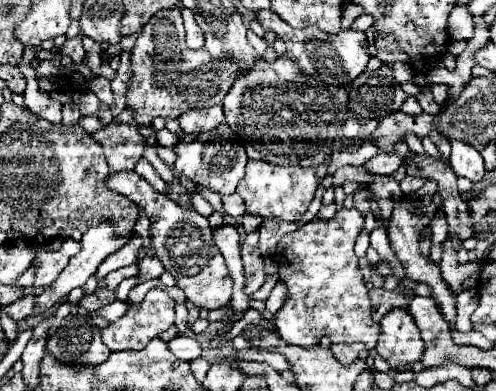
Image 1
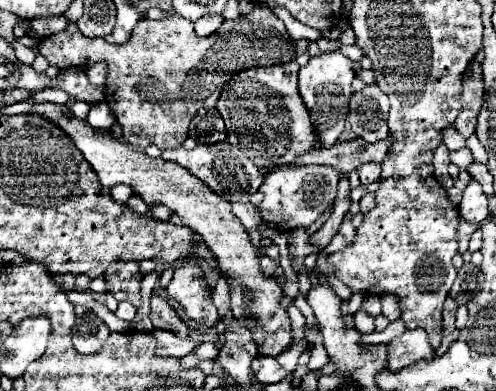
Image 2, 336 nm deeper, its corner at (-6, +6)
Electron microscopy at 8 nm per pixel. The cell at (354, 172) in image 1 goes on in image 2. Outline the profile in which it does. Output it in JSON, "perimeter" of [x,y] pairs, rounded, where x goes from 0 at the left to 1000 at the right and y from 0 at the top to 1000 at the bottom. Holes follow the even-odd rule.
{"perimeter":[[[942,376],[907,389],[907,412],[929,435],[942,435],[944,425],[954,414],[952,391]]]}

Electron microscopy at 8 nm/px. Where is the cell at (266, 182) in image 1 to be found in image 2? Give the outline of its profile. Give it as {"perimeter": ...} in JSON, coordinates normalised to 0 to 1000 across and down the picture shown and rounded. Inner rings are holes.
{"perimeter":[[[581,422],[560,427],[524,473],[524,488],[532,494],[532,514],[520,524],[528,560],[536,570],[560,575],[560,586],[569,591],[589,591],[605,581],[621,586],[677,509],[681,463],[685,442],[657,422],[621,422],[613,432],[585,432]]]}

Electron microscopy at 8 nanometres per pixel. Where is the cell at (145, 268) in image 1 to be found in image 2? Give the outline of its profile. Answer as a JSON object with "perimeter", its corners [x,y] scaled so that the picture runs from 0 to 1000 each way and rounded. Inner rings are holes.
{"perimeter":[[[306,754],[306,801],[302,816],[310,826],[310,836],[331,841],[331,847],[347,847],[359,862],[379,862],[379,836],[371,831],[371,821],[347,795],[347,785],[339,780],[339,770],[323,754]]]}

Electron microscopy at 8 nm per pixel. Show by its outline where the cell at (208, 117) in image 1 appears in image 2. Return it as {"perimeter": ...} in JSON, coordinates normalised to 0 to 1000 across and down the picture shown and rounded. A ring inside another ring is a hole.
{"perimeter":[[[403,279],[383,320],[383,350],[403,371],[427,371],[456,361],[456,330],[444,289],[435,279]]]}

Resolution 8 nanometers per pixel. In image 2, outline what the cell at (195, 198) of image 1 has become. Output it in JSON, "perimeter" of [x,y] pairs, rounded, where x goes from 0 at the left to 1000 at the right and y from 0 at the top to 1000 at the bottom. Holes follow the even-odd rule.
{"perimeter":[[[468,519],[468,545],[488,565],[488,575],[496,586],[504,581],[520,581],[528,570],[528,555],[524,555],[524,540],[516,524],[508,519]]]}

